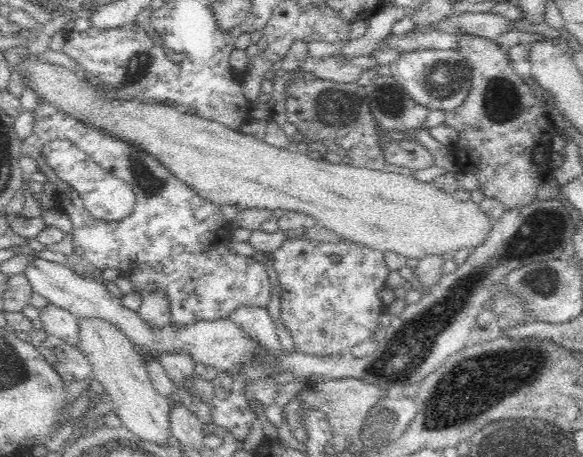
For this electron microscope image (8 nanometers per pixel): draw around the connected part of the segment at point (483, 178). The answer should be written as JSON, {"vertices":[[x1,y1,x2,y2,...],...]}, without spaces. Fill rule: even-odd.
{"vertices":[[459,31,455,36,455,47,463,57,465,65,472,71,470,90,465,103,456,110,444,113,444,123,458,133,458,139,453,145,457,172,475,175,485,196,501,201,505,210,528,205,537,198,536,175,539,169,547,169,549,165,545,157,534,156,533,147,539,145,541,151,549,155,549,145,552,137,556,135,557,127,547,116,542,103,532,94,526,78,515,73,507,49,503,49,496,40,485,39,466,31]]}

